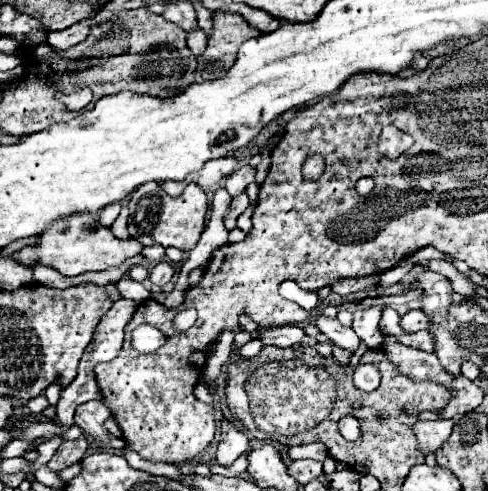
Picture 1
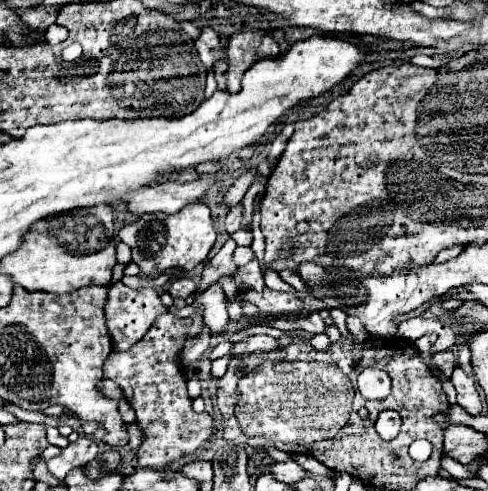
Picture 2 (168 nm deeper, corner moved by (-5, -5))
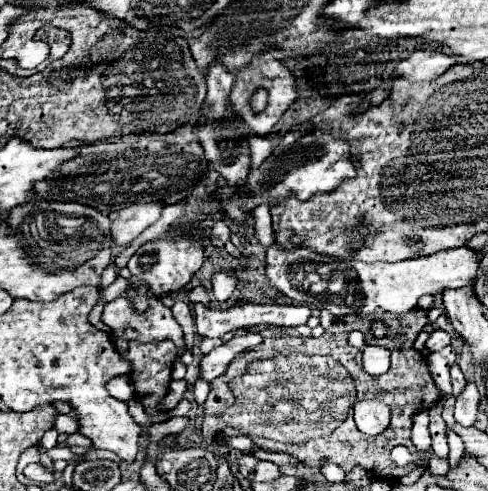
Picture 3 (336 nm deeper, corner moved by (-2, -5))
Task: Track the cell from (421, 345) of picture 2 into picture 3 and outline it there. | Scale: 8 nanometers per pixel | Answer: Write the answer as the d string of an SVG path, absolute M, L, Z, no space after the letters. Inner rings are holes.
M435 329L433 333L431 333L431 337L427 339L427 343L425 343L425 347L429 349L429 351L439 351L441 347L445 347L445 345L449 345L449 335L445 333L445 331L441 331L441 329Z

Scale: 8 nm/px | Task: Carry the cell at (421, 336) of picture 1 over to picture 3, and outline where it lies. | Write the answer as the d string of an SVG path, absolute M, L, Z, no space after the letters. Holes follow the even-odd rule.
M457 363L451 367L451 383L453 383L453 395L459 395L463 385L465 385L465 377L463 377L463 373L461 373Z

